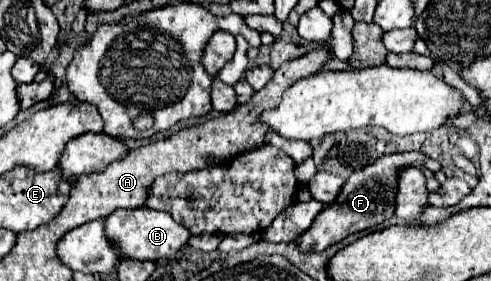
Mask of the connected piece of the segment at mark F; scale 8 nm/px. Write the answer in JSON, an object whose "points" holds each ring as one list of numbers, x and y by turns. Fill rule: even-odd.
{"points":[[412,151,412,153,396,153,396,155,384,155,376,159,374,163,366,165,360,171,354,171,348,181,344,183,336,203,326,205,318,219,312,223,310,231,298,239,298,245,304,251,324,251,328,245,342,241,350,233,364,231,368,227,376,225,376,219,388,219,394,215,394,199,398,193,398,171,406,167,422,167,428,157,424,153]]}

